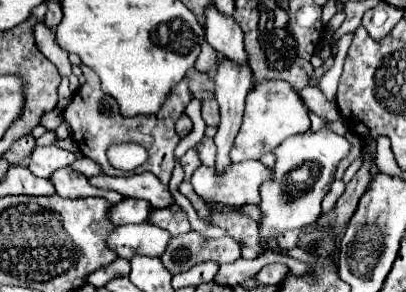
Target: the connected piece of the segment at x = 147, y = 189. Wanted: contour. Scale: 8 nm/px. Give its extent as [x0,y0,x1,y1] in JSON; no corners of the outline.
[89,172,173,208]

